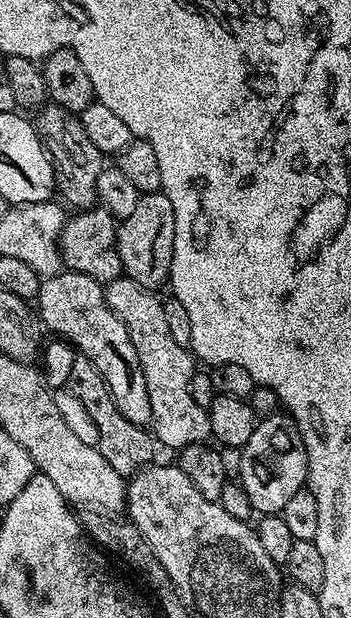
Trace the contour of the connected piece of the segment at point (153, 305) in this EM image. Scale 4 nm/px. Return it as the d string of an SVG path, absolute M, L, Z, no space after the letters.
M116 276L110 284L104 285L105 301L109 309L127 326L127 334L131 338L131 346L135 346L135 354L139 354L139 366L143 366L143 378L147 378L147 394L151 397L151 414L153 423L151 425L152 435L156 443L165 448L191 448L195 444L206 443L210 439L209 413L204 403L193 397L193 359L194 353L189 348L179 346L167 326L167 314L162 297L157 297L156 291L139 286L130 276Z

